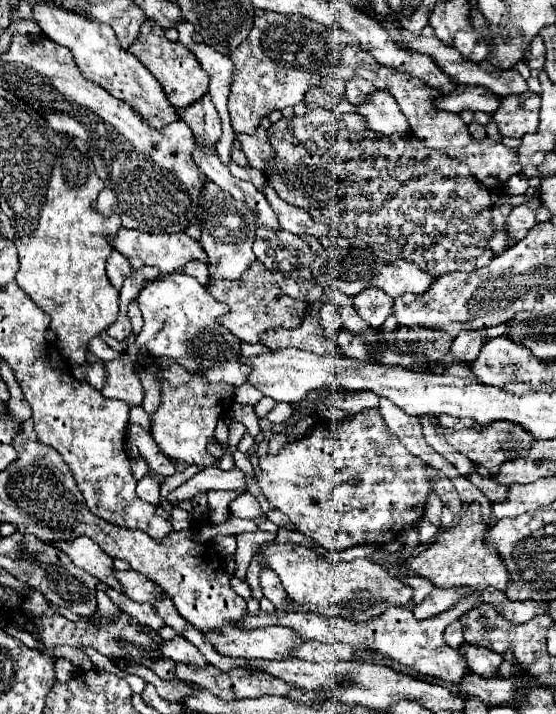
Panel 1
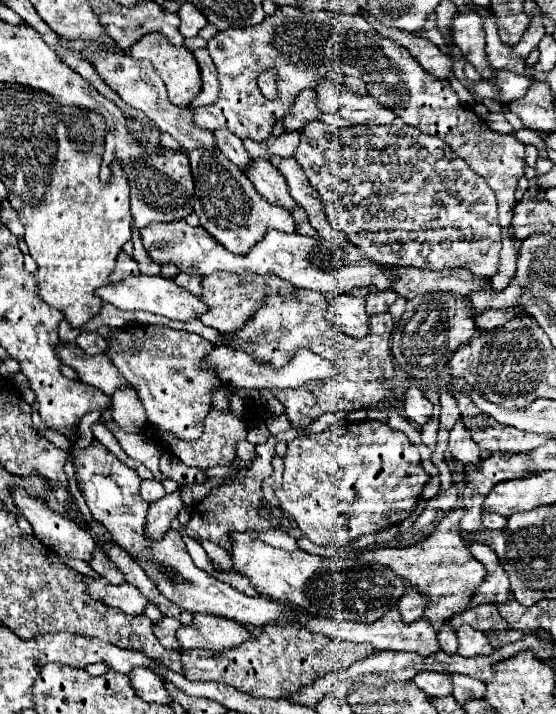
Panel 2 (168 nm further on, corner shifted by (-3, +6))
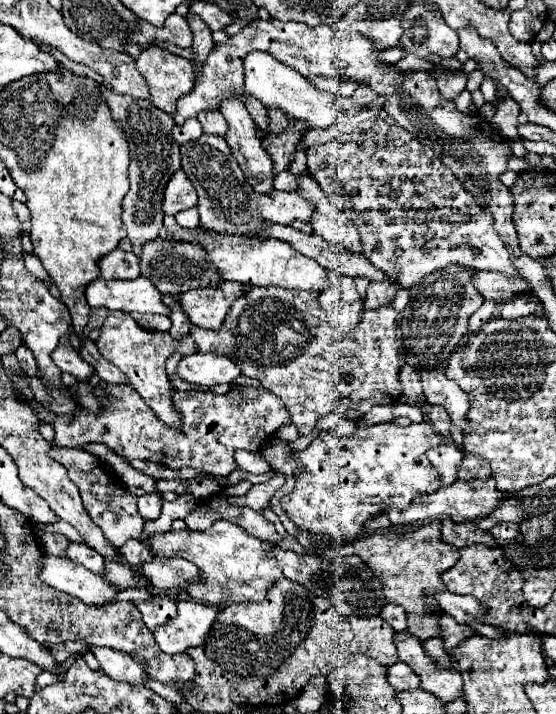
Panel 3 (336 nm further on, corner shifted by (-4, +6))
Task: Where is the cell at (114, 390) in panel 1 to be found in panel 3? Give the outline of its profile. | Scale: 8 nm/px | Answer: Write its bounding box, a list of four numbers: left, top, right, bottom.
[51,333,95,381]

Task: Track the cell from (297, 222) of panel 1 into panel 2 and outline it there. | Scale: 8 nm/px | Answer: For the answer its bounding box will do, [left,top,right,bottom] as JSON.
[244,159,296,211]

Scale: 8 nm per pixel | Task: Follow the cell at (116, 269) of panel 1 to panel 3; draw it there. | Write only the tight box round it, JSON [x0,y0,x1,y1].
[99,249,141,279]

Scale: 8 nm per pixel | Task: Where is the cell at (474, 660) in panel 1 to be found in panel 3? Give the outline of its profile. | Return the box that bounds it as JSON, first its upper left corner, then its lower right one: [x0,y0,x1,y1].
[441,615,475,651]

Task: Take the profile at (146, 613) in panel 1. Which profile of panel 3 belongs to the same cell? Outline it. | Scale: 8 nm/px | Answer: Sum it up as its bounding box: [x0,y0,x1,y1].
[41,553,121,605]

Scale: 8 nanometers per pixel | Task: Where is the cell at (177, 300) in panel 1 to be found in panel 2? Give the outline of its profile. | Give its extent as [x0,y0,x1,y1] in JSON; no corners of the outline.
[96,275,208,321]

